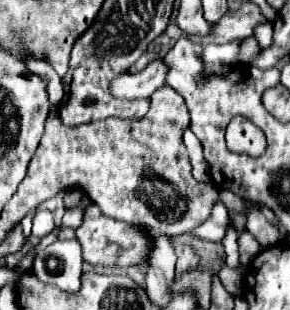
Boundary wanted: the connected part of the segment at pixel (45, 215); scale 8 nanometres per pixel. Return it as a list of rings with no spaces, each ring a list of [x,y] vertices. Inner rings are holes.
[[[37,210],[35,218],[33,218],[33,236],[35,238],[45,238],[47,234],[51,234],[55,230],[55,220],[53,220],[53,212],[51,210]]]

